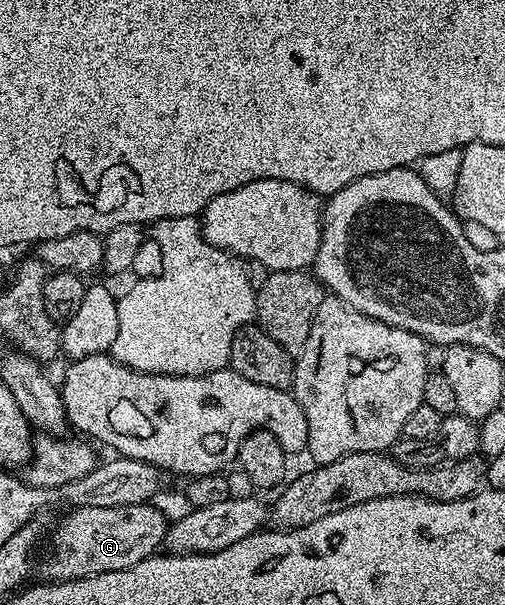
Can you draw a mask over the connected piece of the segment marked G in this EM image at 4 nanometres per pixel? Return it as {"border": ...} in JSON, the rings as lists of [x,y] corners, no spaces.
{"border":[[[150,502],[118,508],[77,506],[69,510],[53,536],[53,561],[49,564],[53,571],[52,579],[78,580],[95,574],[127,570],[154,555],[164,545],[165,532],[170,525],[155,505]]]}

